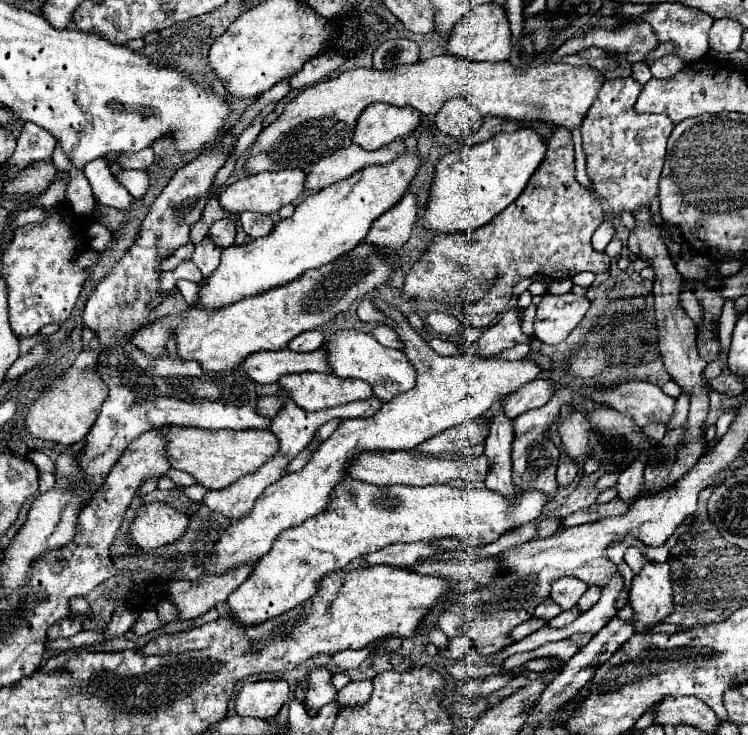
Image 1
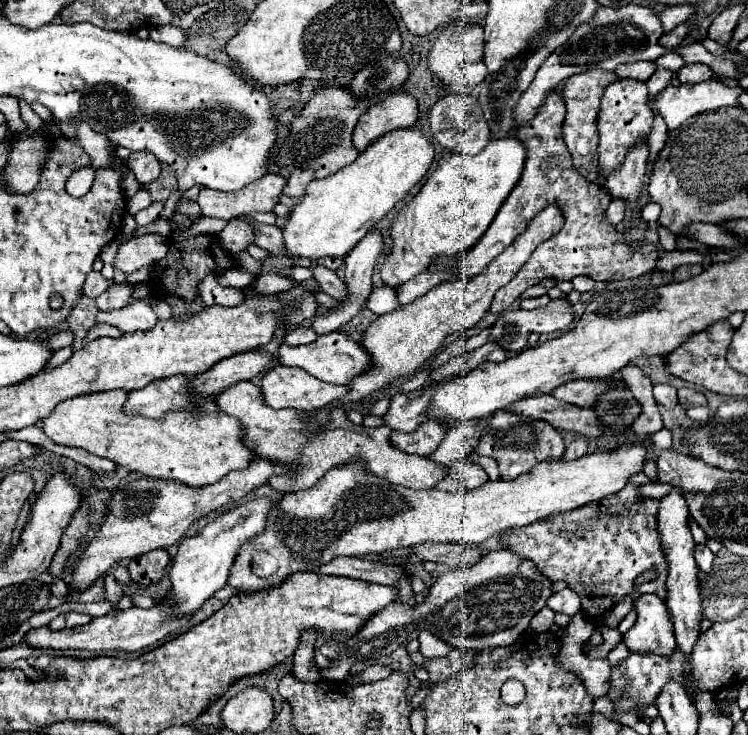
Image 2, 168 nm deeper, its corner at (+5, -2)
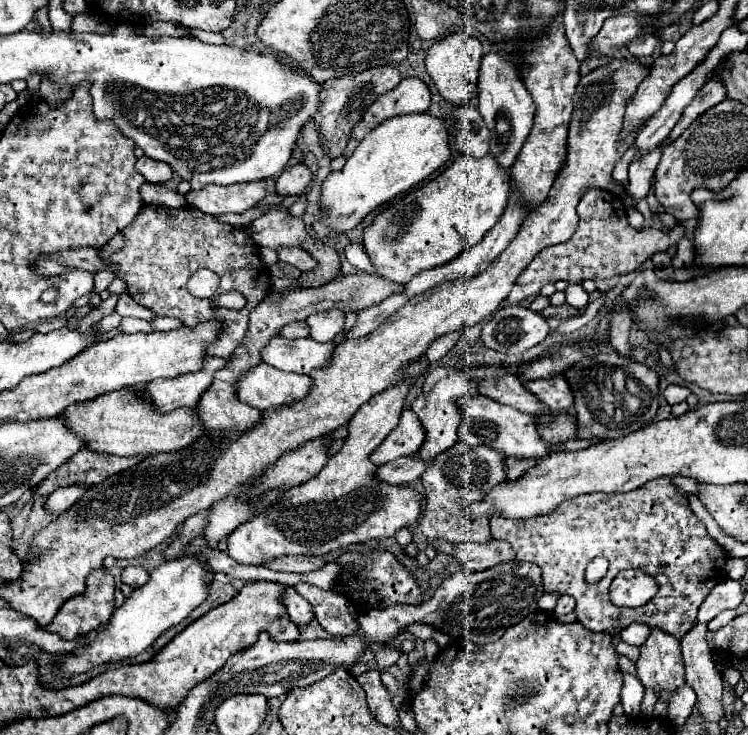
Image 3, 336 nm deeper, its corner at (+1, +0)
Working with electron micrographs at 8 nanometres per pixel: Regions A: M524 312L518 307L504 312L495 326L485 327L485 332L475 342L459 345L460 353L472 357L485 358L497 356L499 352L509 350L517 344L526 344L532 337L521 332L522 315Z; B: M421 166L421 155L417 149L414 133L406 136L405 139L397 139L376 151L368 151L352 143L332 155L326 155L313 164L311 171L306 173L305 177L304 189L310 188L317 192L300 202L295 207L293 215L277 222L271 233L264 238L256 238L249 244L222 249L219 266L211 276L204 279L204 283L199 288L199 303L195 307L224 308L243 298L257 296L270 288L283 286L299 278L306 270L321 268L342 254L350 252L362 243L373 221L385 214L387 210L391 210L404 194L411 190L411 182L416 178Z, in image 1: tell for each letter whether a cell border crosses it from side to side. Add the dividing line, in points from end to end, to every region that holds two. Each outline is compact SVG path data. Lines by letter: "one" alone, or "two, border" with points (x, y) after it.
A: one
B: two, border (403, 139), (404, 148), (394, 159), (387, 163), (370, 163), (317, 191)

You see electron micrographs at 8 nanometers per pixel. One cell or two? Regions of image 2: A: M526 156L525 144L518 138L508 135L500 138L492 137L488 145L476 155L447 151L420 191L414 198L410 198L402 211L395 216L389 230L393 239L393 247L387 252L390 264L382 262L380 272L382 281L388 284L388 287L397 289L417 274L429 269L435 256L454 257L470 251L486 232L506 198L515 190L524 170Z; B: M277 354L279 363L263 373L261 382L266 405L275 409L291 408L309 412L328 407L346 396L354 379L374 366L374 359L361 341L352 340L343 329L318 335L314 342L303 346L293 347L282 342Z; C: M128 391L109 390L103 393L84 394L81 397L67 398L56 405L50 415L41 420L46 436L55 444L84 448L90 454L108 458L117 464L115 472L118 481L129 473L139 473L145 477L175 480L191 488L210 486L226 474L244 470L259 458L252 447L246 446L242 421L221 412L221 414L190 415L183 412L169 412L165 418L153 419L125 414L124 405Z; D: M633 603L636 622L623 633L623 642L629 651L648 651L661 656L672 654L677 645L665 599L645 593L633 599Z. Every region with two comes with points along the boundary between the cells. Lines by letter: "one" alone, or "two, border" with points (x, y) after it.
A: one
B: two, border (278, 363), (302, 367), (311, 375), (328, 383), (348, 385)
C: one
D: one

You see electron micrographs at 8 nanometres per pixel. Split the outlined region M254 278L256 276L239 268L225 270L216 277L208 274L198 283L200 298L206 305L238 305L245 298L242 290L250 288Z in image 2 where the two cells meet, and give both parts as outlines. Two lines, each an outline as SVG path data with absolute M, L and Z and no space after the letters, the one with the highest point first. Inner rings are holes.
M235 268L225 270L222 274L219 274L215 278L217 283L224 288L228 287L243 290L250 288L250 284L252 284L256 276L250 274L250 272L246 272L246 270L244 271L239 268Z
M208 274L198 283L200 298L206 305L218 304L221 306L234 306L244 301L244 292L237 288L224 288L217 283L212 274Z

